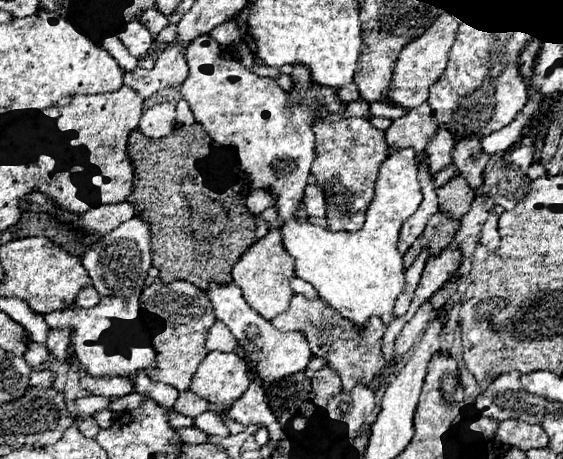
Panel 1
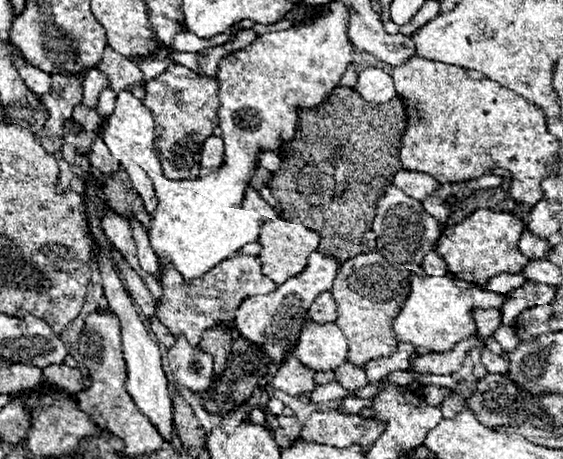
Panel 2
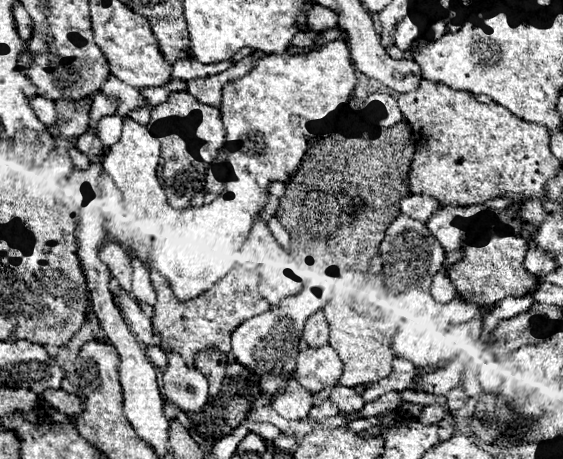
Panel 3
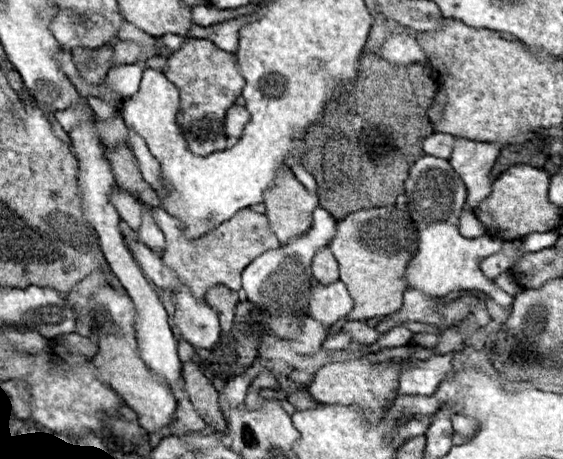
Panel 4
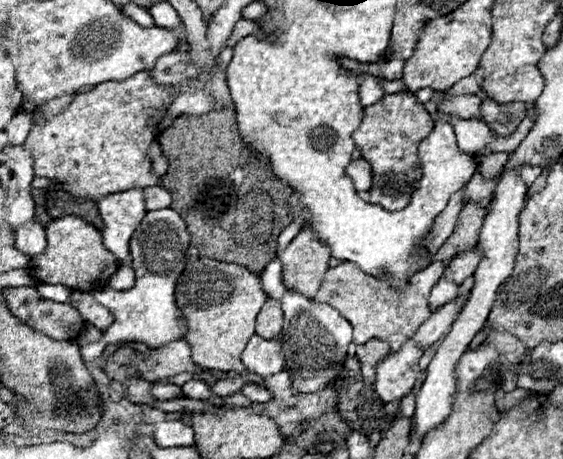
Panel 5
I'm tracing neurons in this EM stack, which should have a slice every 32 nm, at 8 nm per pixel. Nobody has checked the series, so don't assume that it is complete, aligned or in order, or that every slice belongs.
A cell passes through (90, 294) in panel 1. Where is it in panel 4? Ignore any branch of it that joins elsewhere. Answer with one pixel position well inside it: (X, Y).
(469, 227)

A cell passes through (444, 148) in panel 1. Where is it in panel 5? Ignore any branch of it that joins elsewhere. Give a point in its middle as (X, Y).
(466, 107)

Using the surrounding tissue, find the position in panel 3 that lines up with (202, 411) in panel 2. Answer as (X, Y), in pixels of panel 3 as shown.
(197, 435)

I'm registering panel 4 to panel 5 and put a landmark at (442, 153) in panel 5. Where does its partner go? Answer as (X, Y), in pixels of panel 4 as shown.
(153, 99)

